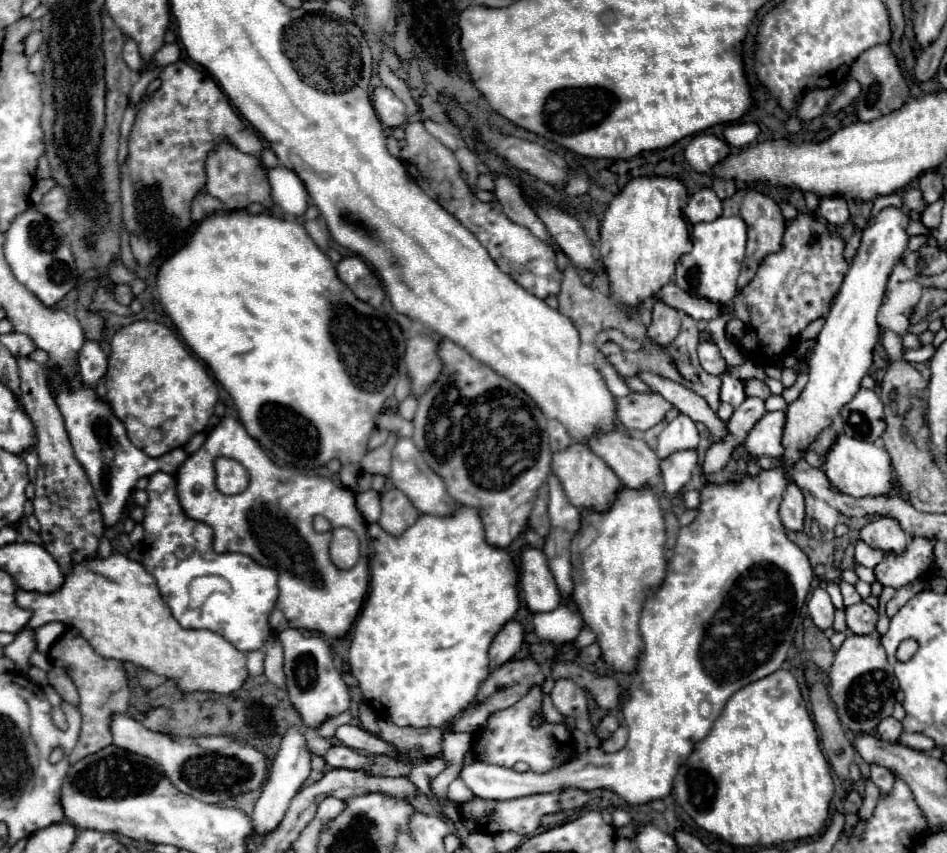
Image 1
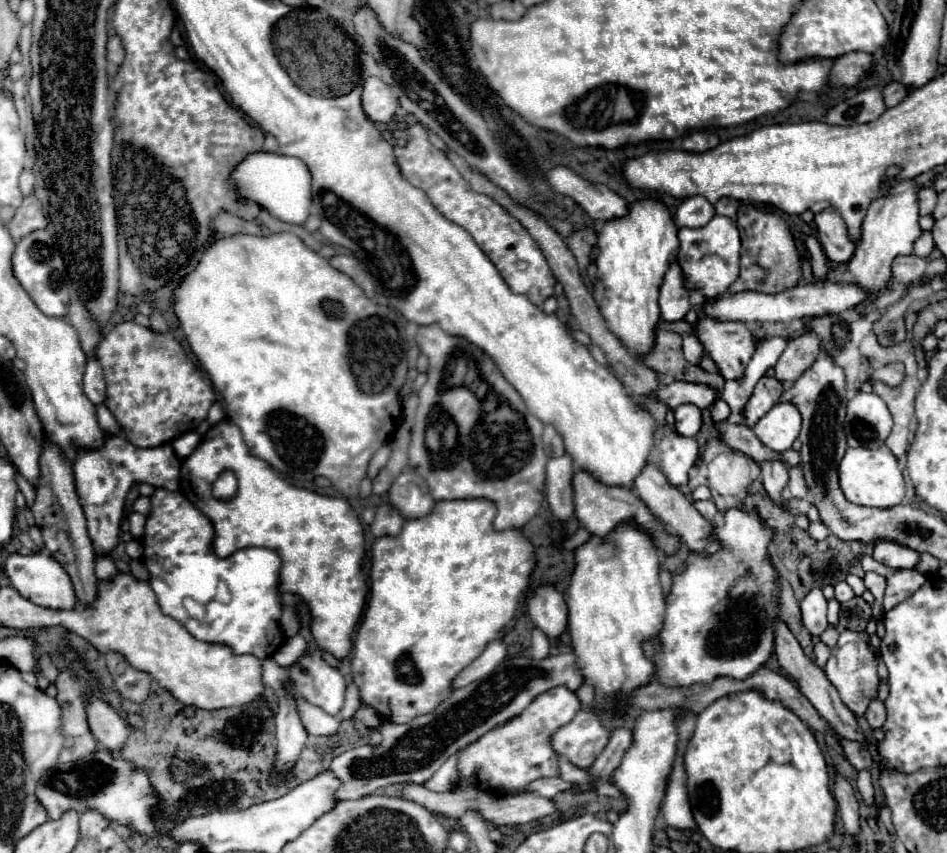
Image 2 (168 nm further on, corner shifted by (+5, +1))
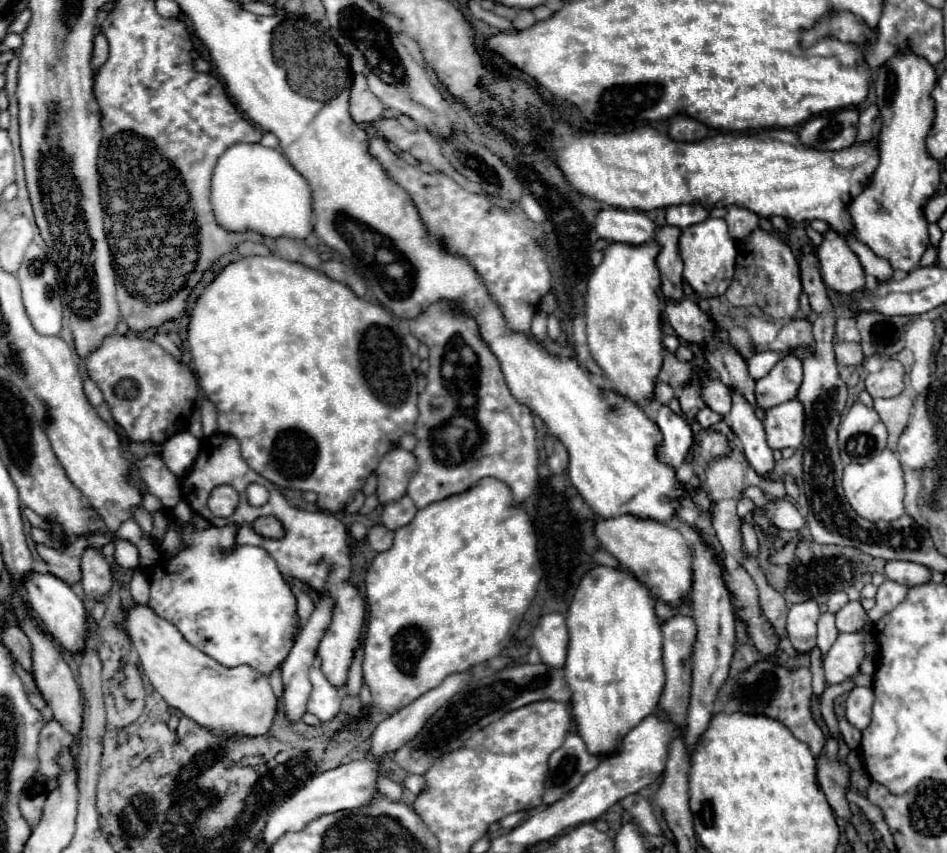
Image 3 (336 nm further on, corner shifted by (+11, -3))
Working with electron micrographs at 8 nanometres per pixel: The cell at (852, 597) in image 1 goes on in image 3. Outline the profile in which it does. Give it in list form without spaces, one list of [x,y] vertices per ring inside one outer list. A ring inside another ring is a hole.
[[[837,591],[837,593],[833,593],[831,597],[829,597],[829,613],[837,613],[841,607],[845,607],[847,605],[847,595],[843,593],[843,591]]]

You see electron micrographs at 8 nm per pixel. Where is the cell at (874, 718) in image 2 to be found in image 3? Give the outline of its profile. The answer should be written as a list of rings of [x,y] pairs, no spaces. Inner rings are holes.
[[[855,687],[845,701],[845,717],[855,729],[865,729],[869,725],[871,707],[873,707],[873,689]]]

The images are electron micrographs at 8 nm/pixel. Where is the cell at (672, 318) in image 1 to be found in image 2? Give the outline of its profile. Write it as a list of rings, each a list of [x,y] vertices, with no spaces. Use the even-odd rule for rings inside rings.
[[[673,263],[665,275],[665,281],[661,285],[659,307],[661,319],[665,321],[681,321],[689,311],[689,291],[683,287],[683,275],[677,263]]]

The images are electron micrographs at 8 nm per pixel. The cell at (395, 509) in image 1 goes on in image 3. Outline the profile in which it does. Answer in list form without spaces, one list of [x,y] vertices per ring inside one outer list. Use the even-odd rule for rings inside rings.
[[[375,525],[369,533],[367,533],[367,541],[369,545],[381,553],[381,551],[387,551],[391,545],[393,545],[393,531],[389,531],[387,527],[383,525]]]

